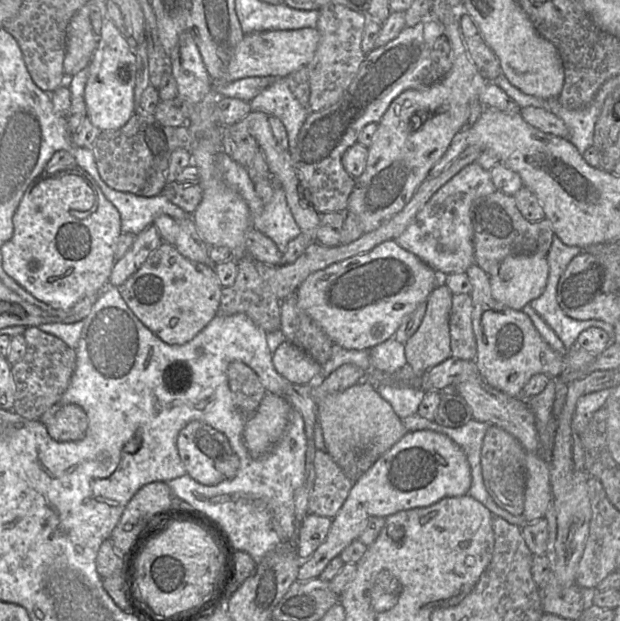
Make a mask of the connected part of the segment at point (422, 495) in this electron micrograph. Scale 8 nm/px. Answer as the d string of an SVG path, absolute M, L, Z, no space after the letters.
M431 430L408 432L386 453L379 457L372 466L353 482L337 515L332 519L329 532L322 544L302 564L297 580L305 581L318 578L328 563L357 540L371 517L386 518L400 511L430 506L441 499L467 495L471 486L471 470L463 450L449 437Z

